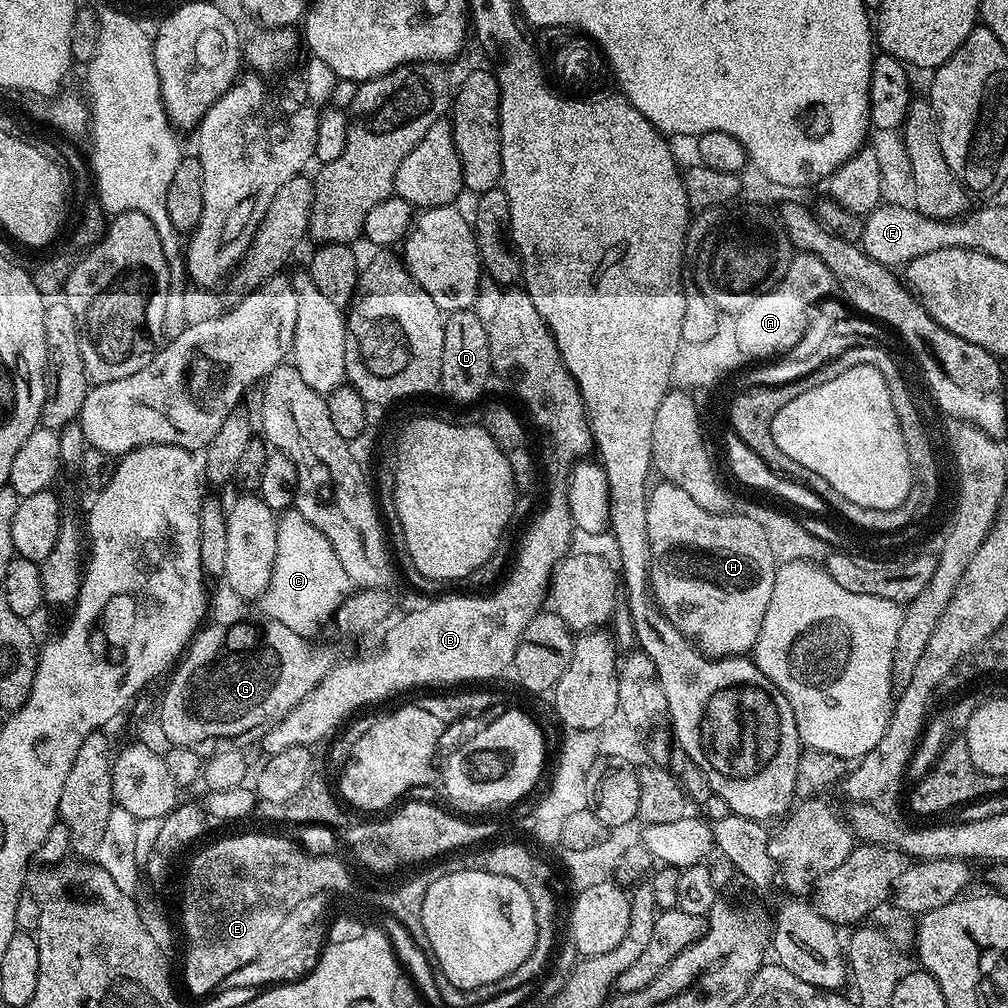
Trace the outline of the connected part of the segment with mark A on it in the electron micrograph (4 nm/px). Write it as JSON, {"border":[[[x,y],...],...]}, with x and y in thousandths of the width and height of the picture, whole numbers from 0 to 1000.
{"border":[[[787,253],[780,272],[760,292],[752,292],[744,304],[729,311],[736,351],[746,359],[762,359],[785,350],[800,331],[804,314],[814,300],[829,286],[829,278],[811,254]]]}

